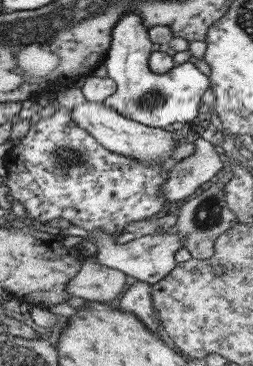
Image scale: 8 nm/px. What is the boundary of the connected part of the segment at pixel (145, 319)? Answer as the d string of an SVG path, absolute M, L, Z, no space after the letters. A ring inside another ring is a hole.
M129 280L118 301L119 309L140 319L149 333L156 333L158 327L157 313L150 299L150 285L144 281Z

